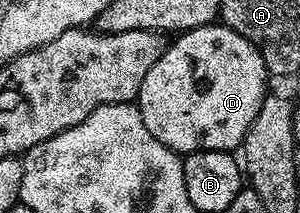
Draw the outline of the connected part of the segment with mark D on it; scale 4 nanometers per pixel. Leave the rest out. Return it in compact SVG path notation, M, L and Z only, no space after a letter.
M225 25L197 27L175 39L148 69L136 96L148 133L179 153L233 152L241 148L268 94L264 57L240 33Z

